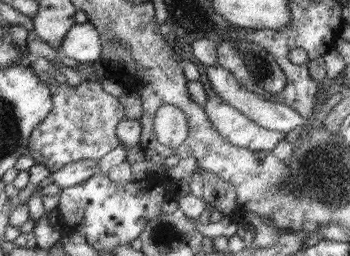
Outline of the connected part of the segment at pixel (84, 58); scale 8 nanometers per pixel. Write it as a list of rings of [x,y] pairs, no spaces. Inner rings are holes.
[[[89,22],[74,23],[61,46],[61,55],[75,61],[94,63],[102,52],[101,34]]]

